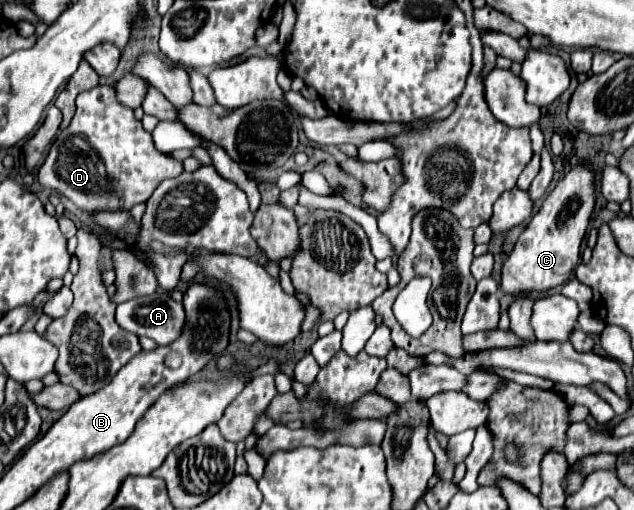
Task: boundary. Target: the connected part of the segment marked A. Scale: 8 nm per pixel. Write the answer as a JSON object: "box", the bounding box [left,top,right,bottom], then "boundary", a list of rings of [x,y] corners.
{"box":[115,292,185,344],"boundary":[[[155,292],[119,304],[115,320],[127,332],[147,336],[157,344],[171,344],[181,334],[185,312],[167,292]]]}

